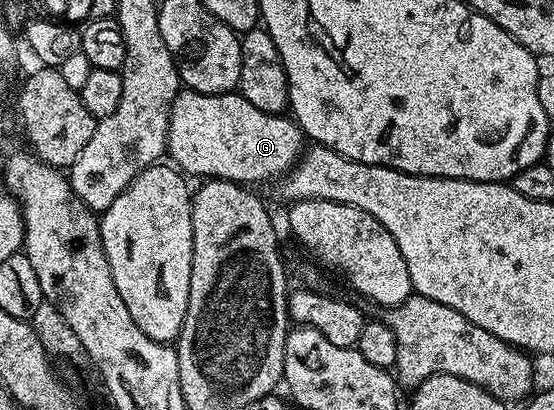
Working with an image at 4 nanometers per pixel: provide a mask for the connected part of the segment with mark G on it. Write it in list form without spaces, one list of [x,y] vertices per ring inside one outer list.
[[[182,90],[172,102],[166,147],[169,159],[187,177],[258,186],[254,184],[277,181],[298,163],[304,151],[302,140],[302,129],[289,115],[259,110],[237,91],[204,94]]]

